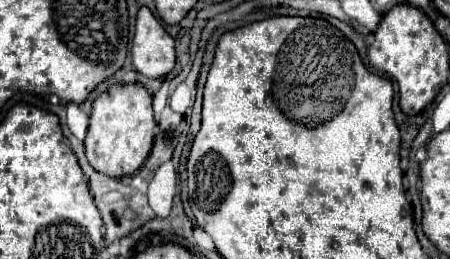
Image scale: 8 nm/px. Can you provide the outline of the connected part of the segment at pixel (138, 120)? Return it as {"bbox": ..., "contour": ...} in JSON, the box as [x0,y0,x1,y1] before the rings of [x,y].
{"bbox":[85,83,155,179],"contour":[[[139,83],[113,85],[93,103],[85,139],[87,161],[95,171],[103,175],[115,179],[129,177],[137,173],[145,163],[145,159],[149,157],[153,147],[153,131],[155,131],[155,119],[153,119],[149,91]]]}

